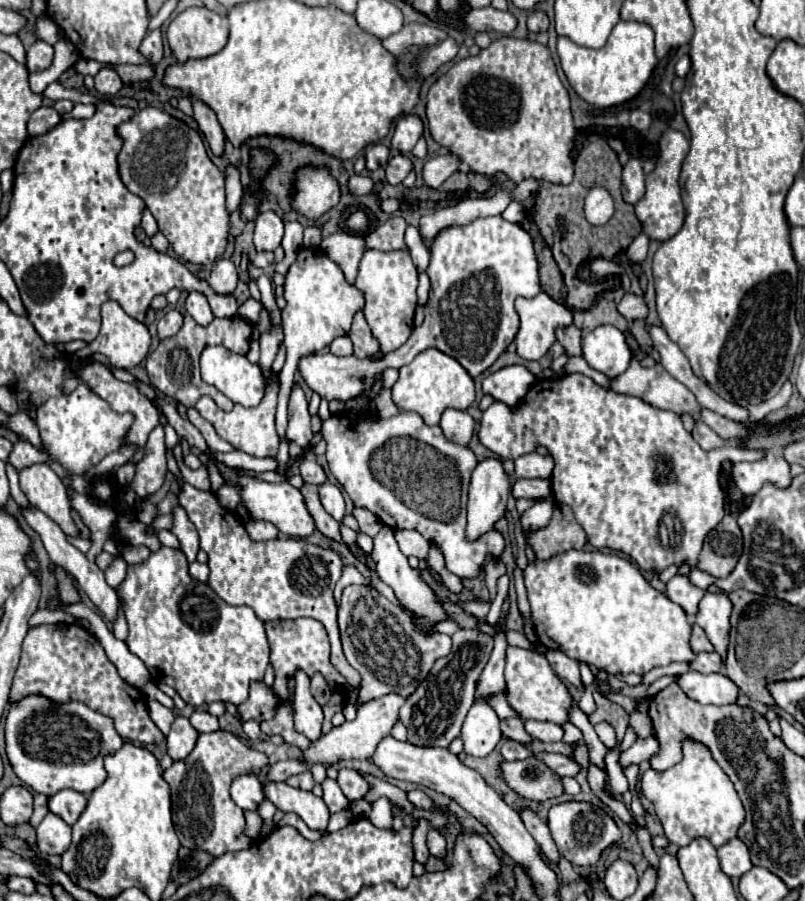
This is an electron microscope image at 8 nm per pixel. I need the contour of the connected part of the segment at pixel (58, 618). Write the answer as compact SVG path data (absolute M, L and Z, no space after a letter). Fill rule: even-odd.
M39 609L39 613L35 613L35 617L31 617L31 625L29 629L33 629L35 625L49 625L49 623L73 623L75 617L63 613L63 611L51 611L51 609Z

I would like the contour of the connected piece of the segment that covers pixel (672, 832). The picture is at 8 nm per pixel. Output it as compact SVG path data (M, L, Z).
M683 741L683 761L671 769L663 773L645 771L641 793L653 803L665 827L665 837L679 847L689 845L695 837L707 837L715 847L725 845L739 835L739 825L745 821L745 809L733 783L715 763L709 749L697 741Z

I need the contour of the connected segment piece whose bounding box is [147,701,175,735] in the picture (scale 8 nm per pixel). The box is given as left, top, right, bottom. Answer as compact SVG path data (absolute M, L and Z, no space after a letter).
M149 701L147 703L147 709L149 709L149 717L153 719L153 723L167 735L169 733L169 727L171 727L171 723L175 719L173 711L167 709L167 707L163 707L159 701Z

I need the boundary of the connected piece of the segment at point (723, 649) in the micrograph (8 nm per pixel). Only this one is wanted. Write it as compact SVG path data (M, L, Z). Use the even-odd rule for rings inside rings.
M705 593L705 597L699 603L699 611L695 615L695 623L701 625L709 637L709 641L715 645L715 651L725 657L727 655L727 643L729 643L729 617L731 617L731 599L727 593Z

